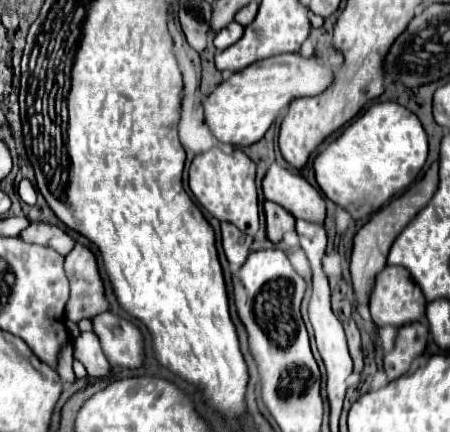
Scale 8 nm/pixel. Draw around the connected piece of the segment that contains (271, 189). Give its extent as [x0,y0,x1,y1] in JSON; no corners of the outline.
[262,164,326,222]

